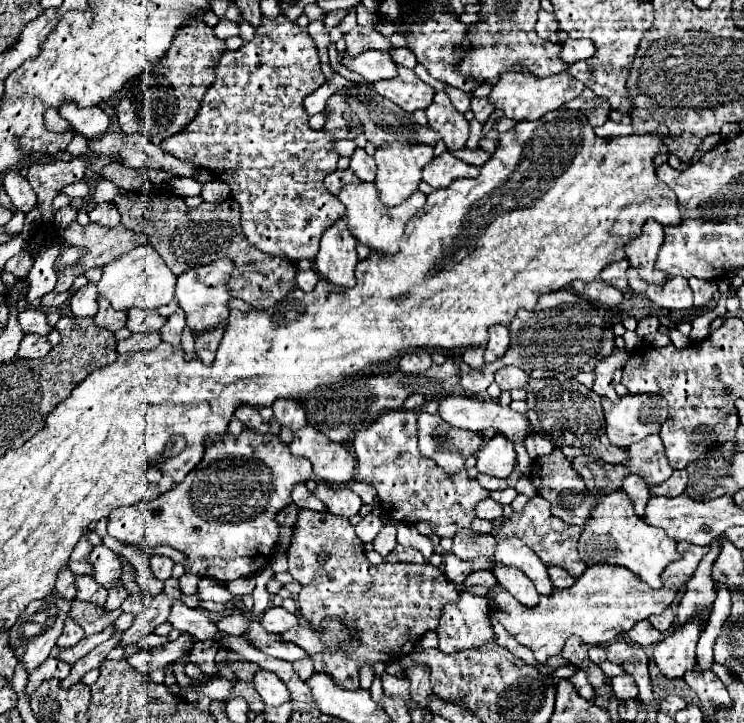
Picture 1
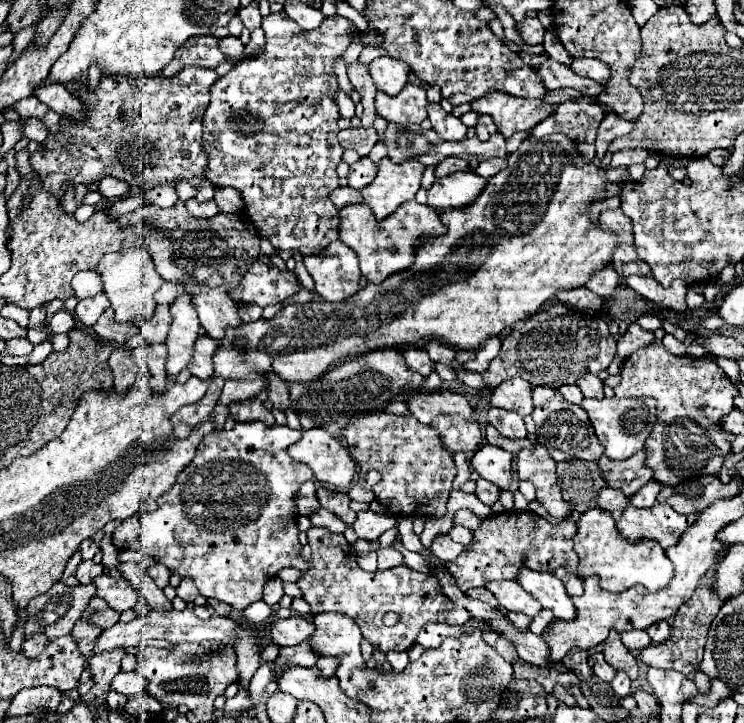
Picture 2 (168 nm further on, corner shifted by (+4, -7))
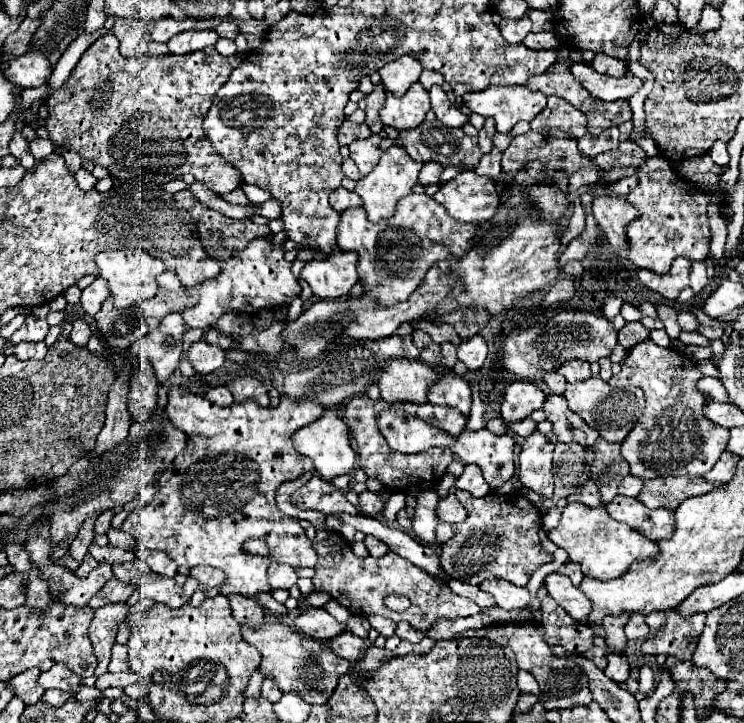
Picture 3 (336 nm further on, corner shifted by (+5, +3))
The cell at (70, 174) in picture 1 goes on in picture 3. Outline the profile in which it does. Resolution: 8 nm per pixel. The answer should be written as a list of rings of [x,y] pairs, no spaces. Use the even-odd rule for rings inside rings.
[[[106,34],[106,36],[100,36],[80,58],[80,62],[76,64],[72,76],[62,84],[62,88],[58,88],[46,102],[48,106],[48,118],[44,122],[44,128],[48,130],[48,136],[50,136],[50,142],[56,144],[56,146],[64,146],[64,144],[70,144],[70,148],[74,148],[74,152],[80,154],[82,160],[90,160],[94,166],[102,166],[106,170],[110,170],[110,174],[114,178],[120,178],[120,180],[130,180],[134,176],[140,176],[140,174],[170,174],[170,176],[182,176],[182,174],[192,174],[198,182],[202,182],[204,186],[208,186],[212,192],[216,194],[224,194],[224,192],[230,192],[230,190],[236,190],[240,184],[242,184],[242,176],[236,174],[236,170],[226,162],[222,160],[222,156],[210,146],[204,130],[202,130],[202,120],[208,112],[208,108],[212,106],[212,98],[214,94],[220,90],[222,82],[226,82],[226,78],[232,74],[232,66],[228,64],[228,60],[218,54],[214,48],[210,50],[198,50],[198,52],[192,52],[192,54],[184,54],[184,56],[172,56],[172,54],[166,54],[166,56],[134,56],[134,58],[126,58],[120,54],[118,50],[118,38],[112,36],[112,34]]]

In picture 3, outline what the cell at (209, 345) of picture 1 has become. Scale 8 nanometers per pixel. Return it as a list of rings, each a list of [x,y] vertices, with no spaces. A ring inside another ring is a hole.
[[[200,338],[198,342],[194,342],[188,348],[188,360],[198,374],[210,374],[216,368],[220,368],[226,358],[224,358],[224,350],[220,346],[210,344],[204,338]]]

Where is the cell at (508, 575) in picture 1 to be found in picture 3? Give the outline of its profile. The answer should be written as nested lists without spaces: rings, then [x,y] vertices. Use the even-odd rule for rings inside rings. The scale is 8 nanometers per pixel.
[[[490,578],[480,584],[482,590],[490,592],[496,600],[496,604],[504,610],[514,610],[514,608],[524,608],[530,602],[530,592],[528,588],[514,586],[508,580],[502,578]]]

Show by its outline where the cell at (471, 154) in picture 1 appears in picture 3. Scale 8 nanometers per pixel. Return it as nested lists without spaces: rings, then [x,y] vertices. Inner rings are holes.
[[[426,162],[424,168],[420,170],[420,178],[418,178],[418,182],[420,182],[422,186],[438,184],[442,170],[444,170],[444,166],[442,166],[440,162]]]

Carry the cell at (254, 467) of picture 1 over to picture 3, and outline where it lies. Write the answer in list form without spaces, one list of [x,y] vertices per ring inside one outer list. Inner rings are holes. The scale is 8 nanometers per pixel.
[[[172,388],[168,394],[166,412],[174,426],[182,426],[182,430],[188,434],[188,446],[172,460],[172,466],[166,468],[158,478],[158,496],[148,506],[130,512],[120,530],[130,534],[134,542],[142,544],[144,548],[166,552],[178,566],[212,566],[222,570],[226,574],[220,590],[222,596],[240,594],[252,598],[254,594],[268,592],[270,588],[266,582],[266,570],[272,562],[284,562],[294,568],[314,568],[316,550],[306,538],[300,520],[286,516],[276,506],[276,490],[282,482],[294,480],[314,468],[308,456],[302,456],[294,450],[290,436],[302,426],[318,420],[324,414],[322,406],[314,406],[314,402],[292,402],[290,398],[282,398],[278,408],[260,408],[256,402],[242,402],[232,404],[228,408],[220,408],[208,402],[204,396],[186,394],[186,390],[182,388]],[[252,538],[266,542],[270,554],[254,556],[244,552],[244,542]]]

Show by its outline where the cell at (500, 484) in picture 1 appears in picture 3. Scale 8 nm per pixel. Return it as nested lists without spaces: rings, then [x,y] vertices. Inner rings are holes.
[[[466,466],[464,472],[462,472],[462,476],[456,480],[456,488],[466,490],[472,496],[486,496],[486,494],[494,492],[492,486],[484,482],[482,472],[478,470],[478,466]]]

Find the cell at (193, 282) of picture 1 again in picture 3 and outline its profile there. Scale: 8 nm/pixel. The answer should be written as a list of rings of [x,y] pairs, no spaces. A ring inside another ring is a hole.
[[[172,312],[160,320],[160,326],[154,332],[148,332],[130,348],[132,354],[140,358],[148,358],[152,362],[160,384],[164,384],[170,378],[170,374],[178,368],[178,360],[182,356],[180,338],[184,332],[186,332],[186,324],[182,314]]]

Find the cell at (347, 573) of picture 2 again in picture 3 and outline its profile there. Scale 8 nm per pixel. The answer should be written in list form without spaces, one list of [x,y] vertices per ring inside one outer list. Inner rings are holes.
[[[318,530],[314,536],[314,550],[318,552],[318,564],[314,566],[316,574],[312,578],[316,592],[330,594],[338,604],[350,608],[352,614],[380,614],[392,618],[394,622],[408,620],[418,632],[426,632],[436,618],[456,618],[456,616],[472,616],[480,612],[480,606],[470,598],[462,598],[454,594],[448,584],[432,578],[410,560],[398,556],[396,552],[388,552],[382,558],[356,558],[342,534],[332,530]],[[338,540],[338,544],[336,544]],[[396,594],[406,596],[410,600],[410,608],[406,612],[394,612],[384,604],[384,598]]]

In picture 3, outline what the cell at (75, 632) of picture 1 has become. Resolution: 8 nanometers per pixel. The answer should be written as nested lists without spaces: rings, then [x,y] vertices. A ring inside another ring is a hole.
[[[108,604],[108,606],[94,610],[92,624],[88,628],[88,638],[92,642],[96,658],[100,662],[94,672],[96,676],[102,676],[108,670],[110,650],[114,646],[118,626],[124,622],[124,618],[128,614],[128,608],[130,608],[128,604]]]

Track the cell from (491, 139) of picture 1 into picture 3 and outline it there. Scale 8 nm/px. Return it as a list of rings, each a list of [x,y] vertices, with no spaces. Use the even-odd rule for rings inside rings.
[[[492,148],[488,154],[484,154],[476,166],[476,172],[480,176],[488,176],[488,178],[498,178],[502,174],[502,168],[500,168],[500,160],[502,160],[502,152]]]

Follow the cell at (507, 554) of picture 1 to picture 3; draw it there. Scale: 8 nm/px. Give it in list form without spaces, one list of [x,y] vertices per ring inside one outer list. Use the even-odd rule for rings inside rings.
[[[552,572],[544,578],[544,588],[574,620],[586,624],[584,616],[590,612],[590,600],[570,582],[568,576]]]

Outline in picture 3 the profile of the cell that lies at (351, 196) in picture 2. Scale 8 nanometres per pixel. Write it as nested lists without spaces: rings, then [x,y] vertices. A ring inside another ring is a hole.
[[[338,188],[330,194],[330,206],[334,206],[334,210],[342,212],[350,206],[362,206],[362,198],[352,192],[352,190],[346,190],[346,188]]]

